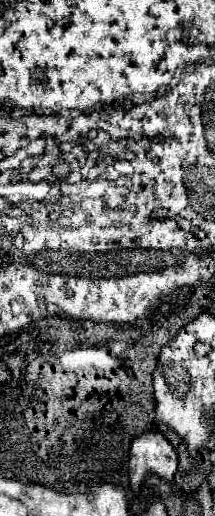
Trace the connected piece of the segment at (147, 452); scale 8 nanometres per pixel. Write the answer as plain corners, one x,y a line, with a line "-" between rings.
146,432
134,438
130,448
130,486
132,490
140,490
144,476
148,472
158,474
166,480
172,480
178,468
178,456
172,444
160,432

